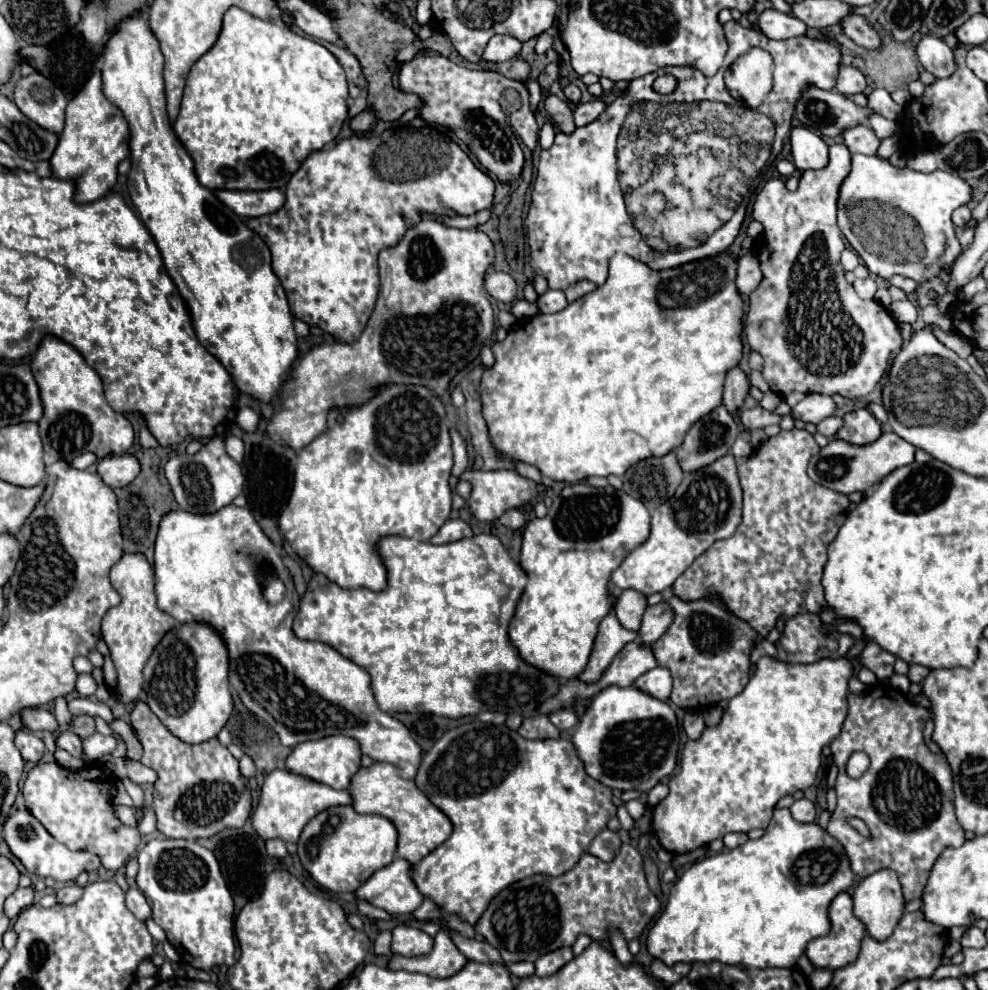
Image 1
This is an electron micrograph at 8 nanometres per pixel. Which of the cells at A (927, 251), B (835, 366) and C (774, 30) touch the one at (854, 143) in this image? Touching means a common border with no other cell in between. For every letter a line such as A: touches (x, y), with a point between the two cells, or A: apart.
A: touches (864, 153)
B: touches (848, 148)
C: apart

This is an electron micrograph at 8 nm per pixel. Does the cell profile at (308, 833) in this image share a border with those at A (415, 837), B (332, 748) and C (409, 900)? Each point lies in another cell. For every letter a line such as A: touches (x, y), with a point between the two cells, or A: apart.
A: touches (382, 817)
B: apart
C: touches (373, 873)

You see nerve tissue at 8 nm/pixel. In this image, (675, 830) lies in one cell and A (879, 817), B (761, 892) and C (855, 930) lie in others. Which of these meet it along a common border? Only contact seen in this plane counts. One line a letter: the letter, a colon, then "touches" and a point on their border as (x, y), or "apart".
A: touches (845, 719)
B: touches (770, 818)
C: apart

